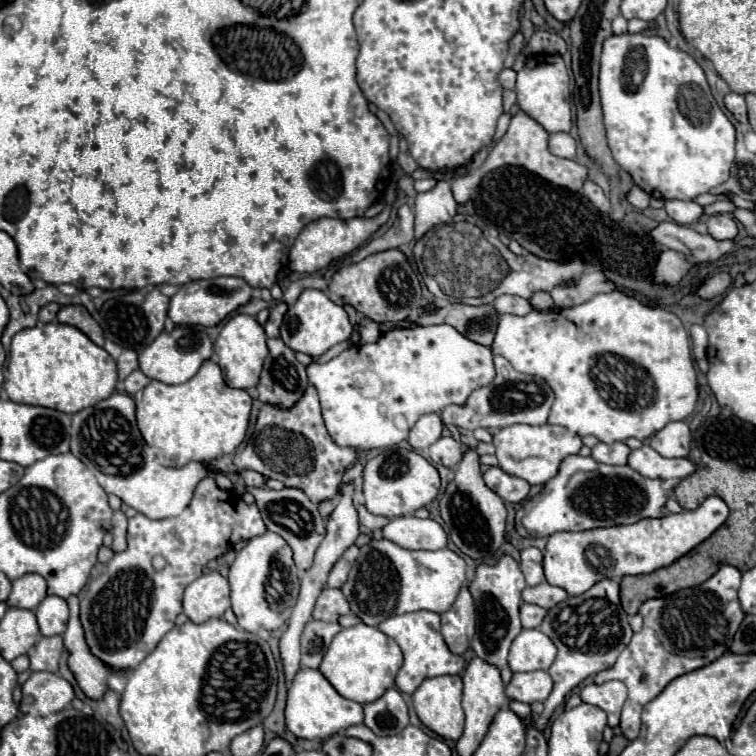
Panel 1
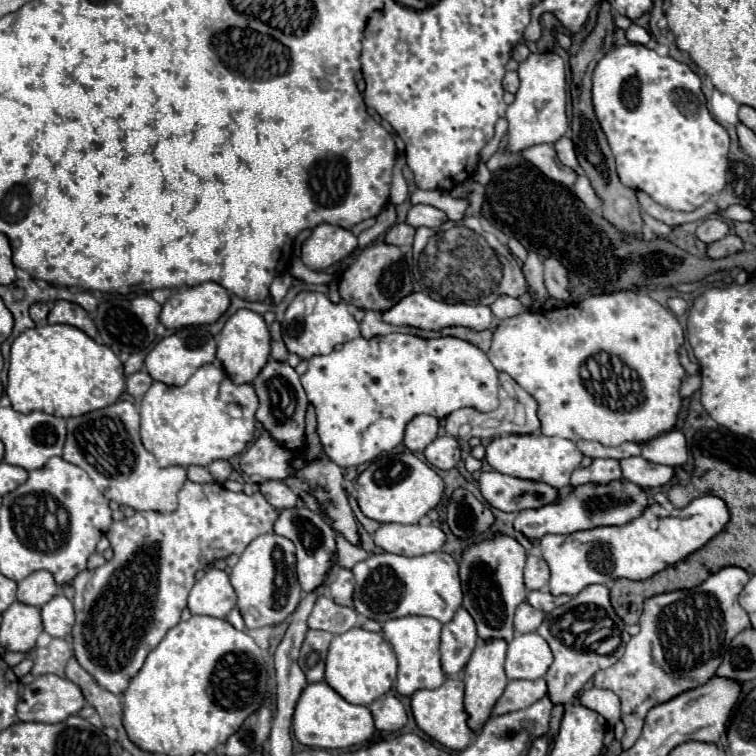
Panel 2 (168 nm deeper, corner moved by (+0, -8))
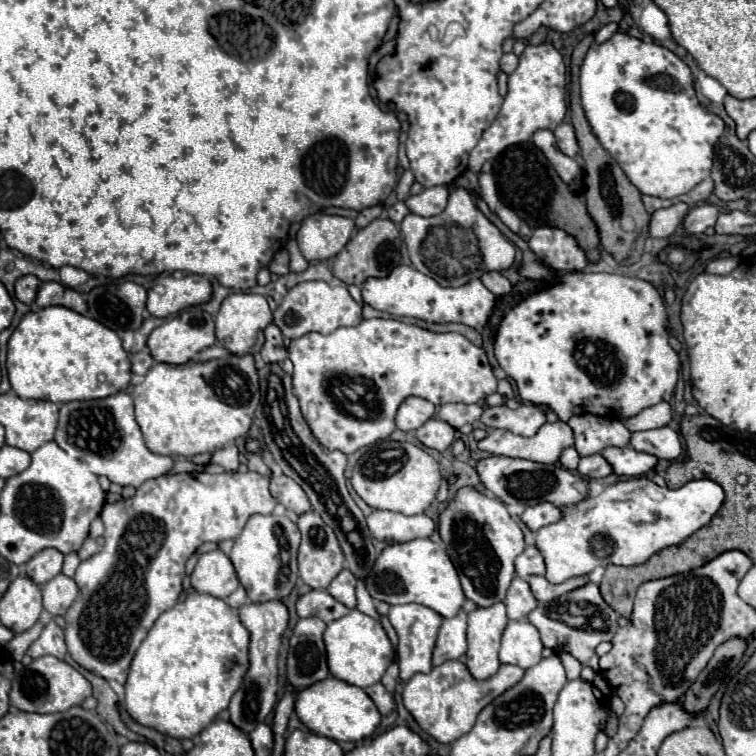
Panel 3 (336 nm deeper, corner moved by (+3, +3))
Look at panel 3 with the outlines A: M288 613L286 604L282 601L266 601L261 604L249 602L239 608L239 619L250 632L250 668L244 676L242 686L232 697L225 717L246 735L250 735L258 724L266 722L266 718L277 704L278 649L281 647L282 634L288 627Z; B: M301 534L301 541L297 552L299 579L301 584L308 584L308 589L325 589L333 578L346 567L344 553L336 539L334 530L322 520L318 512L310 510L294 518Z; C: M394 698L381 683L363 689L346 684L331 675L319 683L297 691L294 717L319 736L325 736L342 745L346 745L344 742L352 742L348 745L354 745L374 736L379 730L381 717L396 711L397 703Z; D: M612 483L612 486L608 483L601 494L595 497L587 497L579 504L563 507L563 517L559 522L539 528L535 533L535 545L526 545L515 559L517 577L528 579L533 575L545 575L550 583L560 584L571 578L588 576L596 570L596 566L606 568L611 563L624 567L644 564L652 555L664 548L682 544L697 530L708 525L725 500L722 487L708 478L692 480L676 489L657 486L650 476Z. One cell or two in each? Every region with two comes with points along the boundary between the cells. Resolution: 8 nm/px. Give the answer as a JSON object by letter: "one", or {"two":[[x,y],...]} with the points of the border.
{"A":"one","B":"one","C":{"two":[[365,689],[365,693],[376,705],[381,716]]},"D":{"two":[[535,544],[535,547],[543,557],[545,574]]}}

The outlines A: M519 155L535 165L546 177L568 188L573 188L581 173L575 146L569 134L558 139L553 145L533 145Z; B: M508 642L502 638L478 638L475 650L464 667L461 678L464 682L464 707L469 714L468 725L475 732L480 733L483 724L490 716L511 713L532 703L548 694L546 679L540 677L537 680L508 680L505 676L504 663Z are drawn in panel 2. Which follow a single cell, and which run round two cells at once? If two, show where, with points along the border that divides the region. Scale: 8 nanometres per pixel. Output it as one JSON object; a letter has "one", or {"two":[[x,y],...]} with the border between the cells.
{"A":{"two":[[553,145],[557,159],[563,165],[579,173]]},"B":{"two":[[508,680],[504,690],[492,706],[491,715]]}}

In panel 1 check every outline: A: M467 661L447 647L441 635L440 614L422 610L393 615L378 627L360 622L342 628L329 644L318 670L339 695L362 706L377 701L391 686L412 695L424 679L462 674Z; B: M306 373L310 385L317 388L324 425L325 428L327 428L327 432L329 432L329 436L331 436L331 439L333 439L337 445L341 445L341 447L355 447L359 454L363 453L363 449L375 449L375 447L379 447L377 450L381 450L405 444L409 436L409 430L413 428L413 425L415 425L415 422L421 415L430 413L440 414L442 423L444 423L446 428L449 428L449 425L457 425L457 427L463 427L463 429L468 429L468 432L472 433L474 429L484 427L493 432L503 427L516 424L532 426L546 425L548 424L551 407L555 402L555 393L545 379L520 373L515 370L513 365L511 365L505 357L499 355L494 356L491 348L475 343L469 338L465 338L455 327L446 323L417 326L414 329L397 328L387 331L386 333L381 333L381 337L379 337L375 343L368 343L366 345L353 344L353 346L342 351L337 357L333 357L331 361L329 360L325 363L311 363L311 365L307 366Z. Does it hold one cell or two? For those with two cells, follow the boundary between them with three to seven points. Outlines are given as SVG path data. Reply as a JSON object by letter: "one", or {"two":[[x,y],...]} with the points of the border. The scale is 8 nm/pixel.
{"A":{"two":[[377,628],[390,636],[402,653],[403,662],[394,676],[394,685]]},"B":{"two":[[494,356],[495,374],[492,379],[479,386],[462,405],[448,404],[439,413]]}}

